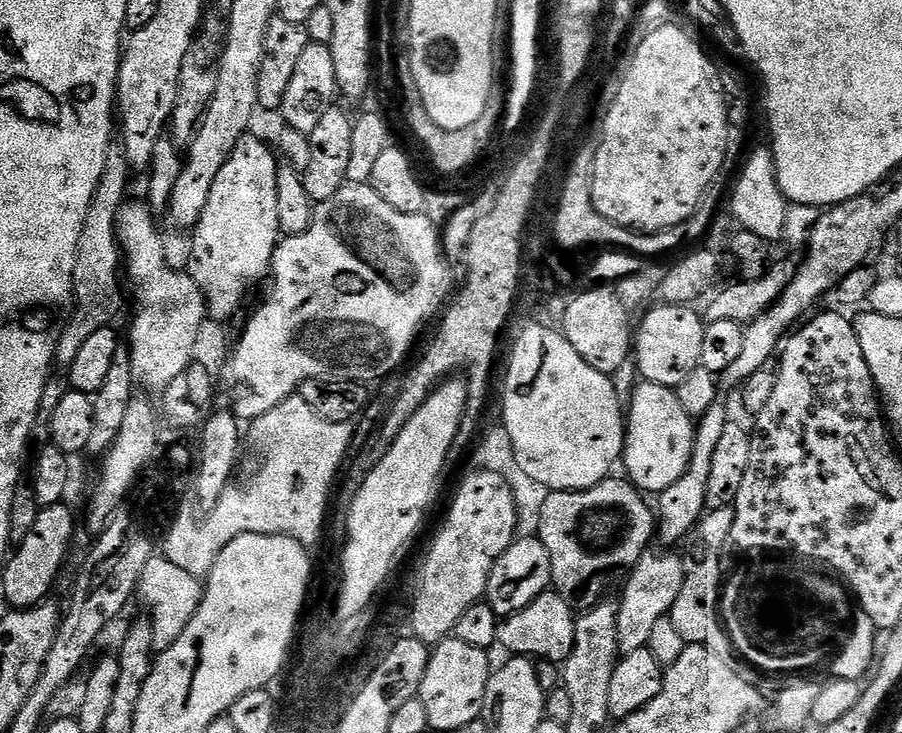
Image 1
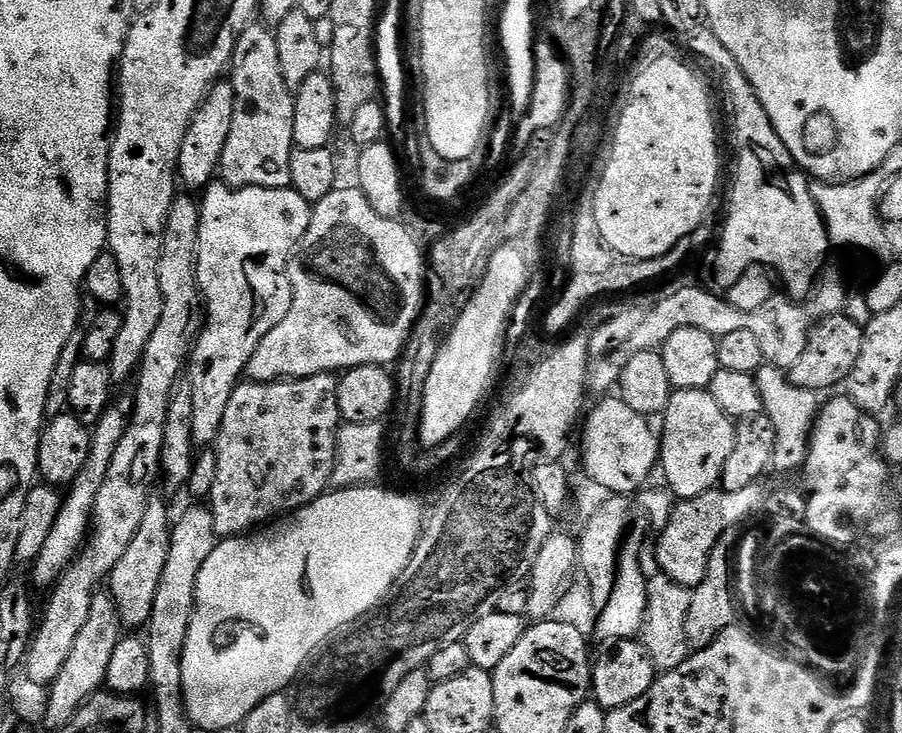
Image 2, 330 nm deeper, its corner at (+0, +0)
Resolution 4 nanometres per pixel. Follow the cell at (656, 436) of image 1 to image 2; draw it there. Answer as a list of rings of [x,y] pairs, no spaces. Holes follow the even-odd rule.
[[[682,388],[673,391],[662,413],[664,433],[659,433],[659,467],[664,468],[664,476],[672,487],[671,495],[680,500],[698,498],[698,494],[713,491],[720,483],[722,466],[734,450],[736,426],[731,416],[727,416],[714,402],[714,398],[702,388]]]

